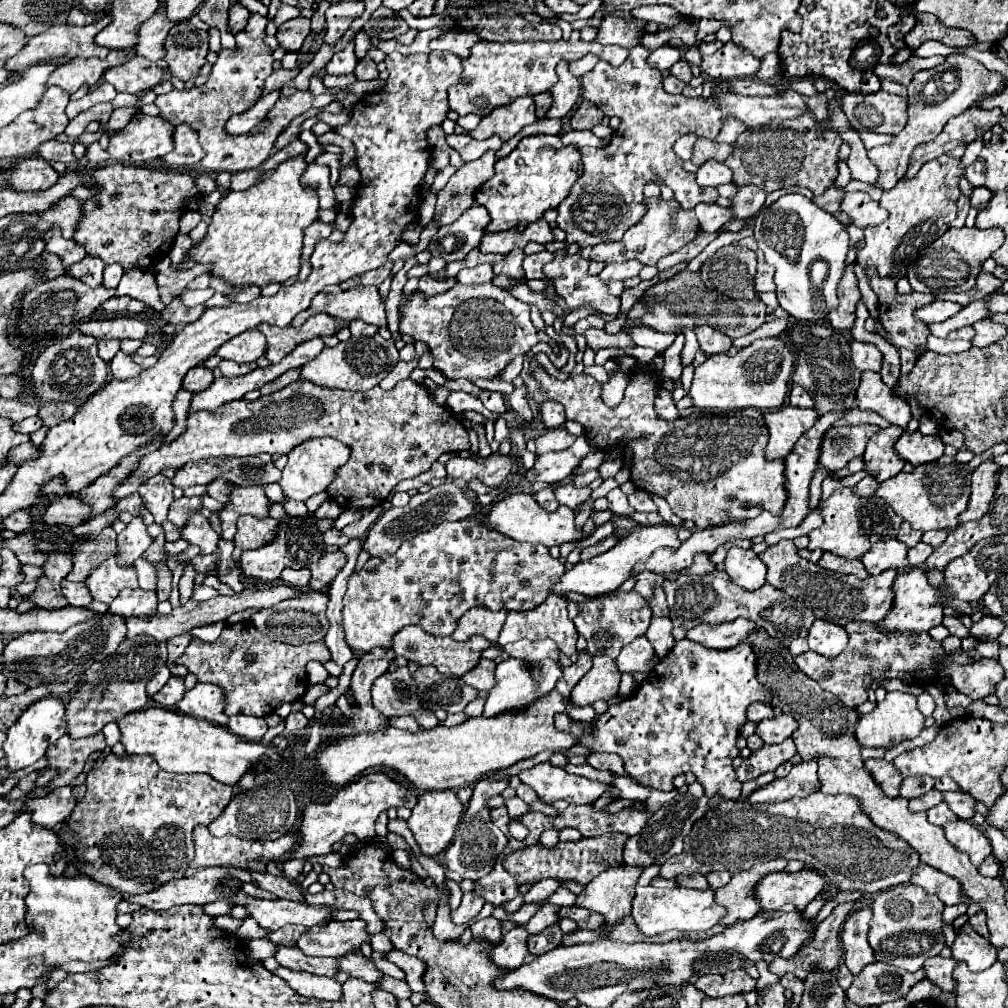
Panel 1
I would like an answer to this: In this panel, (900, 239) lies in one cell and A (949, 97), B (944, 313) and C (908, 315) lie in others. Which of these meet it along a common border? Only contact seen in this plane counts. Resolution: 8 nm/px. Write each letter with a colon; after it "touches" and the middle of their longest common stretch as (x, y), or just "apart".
A: touches (894, 185)
B: apart
C: touches (879, 273)

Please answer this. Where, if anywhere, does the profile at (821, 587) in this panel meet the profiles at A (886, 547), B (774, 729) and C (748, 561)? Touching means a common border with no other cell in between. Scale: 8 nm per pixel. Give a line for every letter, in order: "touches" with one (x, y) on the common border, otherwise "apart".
A: touches (884, 571)
B: apart
C: touches (765, 565)

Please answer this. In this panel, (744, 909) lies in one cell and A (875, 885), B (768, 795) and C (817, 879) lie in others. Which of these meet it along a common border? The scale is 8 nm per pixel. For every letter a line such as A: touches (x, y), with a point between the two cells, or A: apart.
A: touches (760, 862)
B: apart
C: touches (759, 882)

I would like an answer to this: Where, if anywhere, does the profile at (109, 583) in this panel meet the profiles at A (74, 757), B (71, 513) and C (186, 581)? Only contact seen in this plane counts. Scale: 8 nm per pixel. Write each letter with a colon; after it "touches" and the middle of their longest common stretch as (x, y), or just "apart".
A: apart
B: apart
C: apart

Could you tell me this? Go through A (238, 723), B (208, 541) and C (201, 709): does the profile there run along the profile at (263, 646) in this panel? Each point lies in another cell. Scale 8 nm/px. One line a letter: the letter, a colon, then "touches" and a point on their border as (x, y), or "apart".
A: touches (247, 715)
B: apart
C: touches (224, 694)

